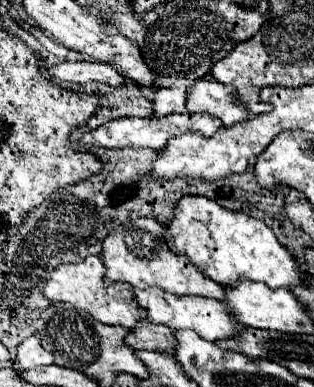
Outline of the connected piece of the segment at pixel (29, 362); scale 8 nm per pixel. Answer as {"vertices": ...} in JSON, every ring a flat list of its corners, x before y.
{"vertices":[[35,334,35,336,31,336,19,344,17,362,23,370,25,368,49,366,49,364,53,364,53,354,49,354,41,348,41,340,37,340,37,334]]}

